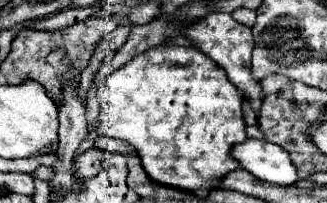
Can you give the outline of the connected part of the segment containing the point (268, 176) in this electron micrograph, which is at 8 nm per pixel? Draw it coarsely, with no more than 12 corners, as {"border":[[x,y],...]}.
{"border":[[265,139],[235,145],[243,169],[273,185],[299,181],[289,153]]}

